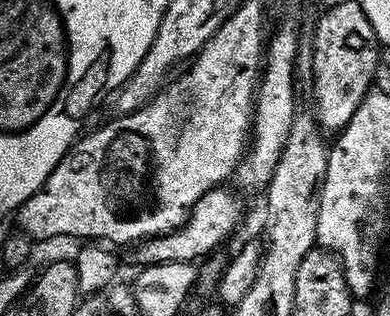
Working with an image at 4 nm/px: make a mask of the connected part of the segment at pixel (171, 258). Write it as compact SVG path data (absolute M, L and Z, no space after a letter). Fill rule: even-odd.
M222 185L212 187L199 201L195 201L192 211L189 212L189 220L181 227L176 227L166 235L156 235L154 239L142 239L136 244L133 259L137 265L146 265L163 262L187 262L193 263L204 255L209 255L233 230L237 227L237 218L241 215L241 207L237 204L239 198L236 190Z

